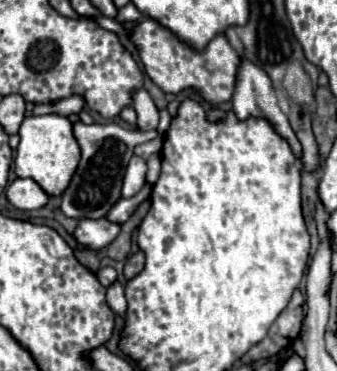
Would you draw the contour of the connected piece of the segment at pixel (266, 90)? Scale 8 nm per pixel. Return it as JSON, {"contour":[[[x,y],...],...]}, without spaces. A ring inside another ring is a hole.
{"contour":[[[243,58],[243,64],[241,64],[241,68],[239,68],[237,88],[235,88],[235,94],[233,94],[233,112],[235,112],[237,120],[247,120],[247,118],[265,118],[265,120],[269,120],[269,124],[273,124],[275,132],[289,142],[291,152],[295,154],[295,158],[297,158],[297,160],[301,158],[301,154],[303,154],[301,142],[297,140],[297,136],[295,136],[293,128],[291,128],[287,116],[281,112],[281,108],[279,108],[279,104],[277,104],[277,96],[275,96],[275,92],[273,92],[273,86],[271,86],[269,76],[267,76],[261,68],[257,68],[257,66],[251,64],[249,60],[245,60],[245,58]]]}

